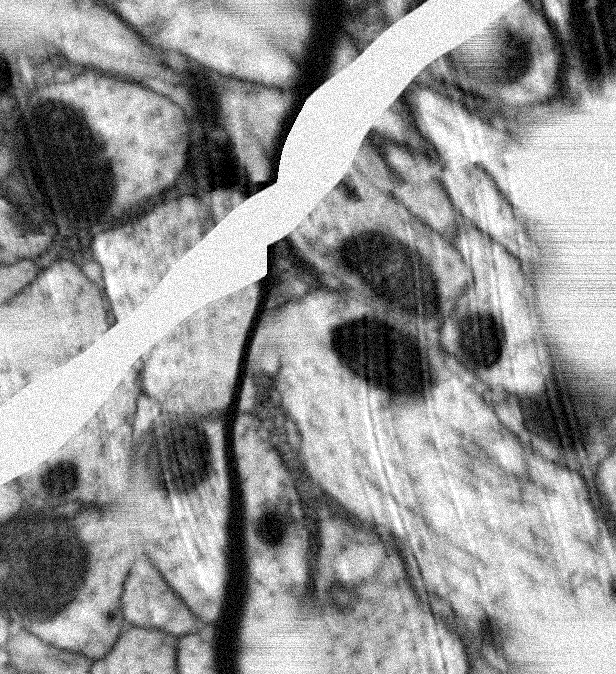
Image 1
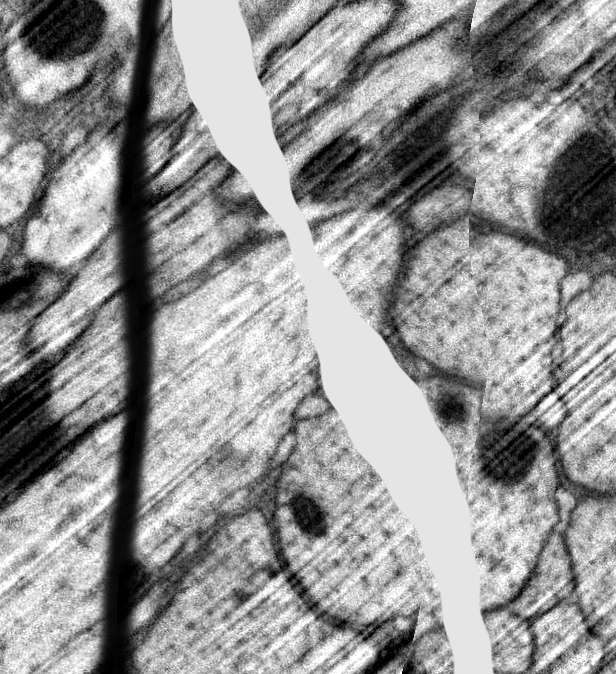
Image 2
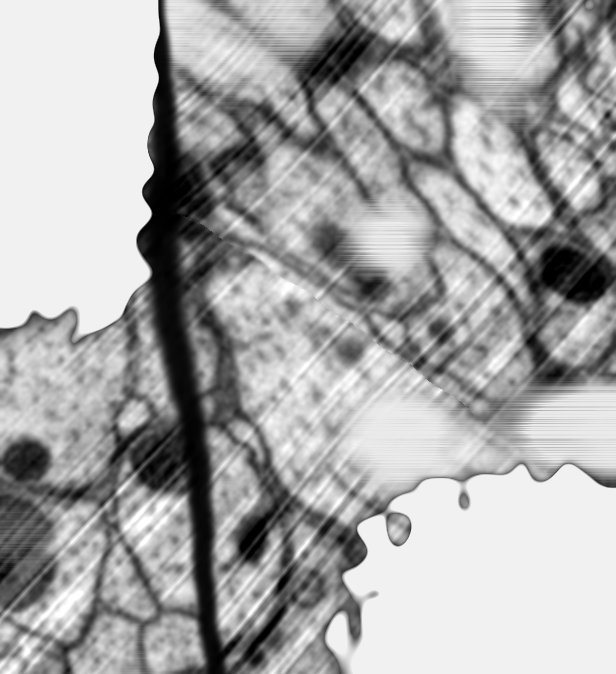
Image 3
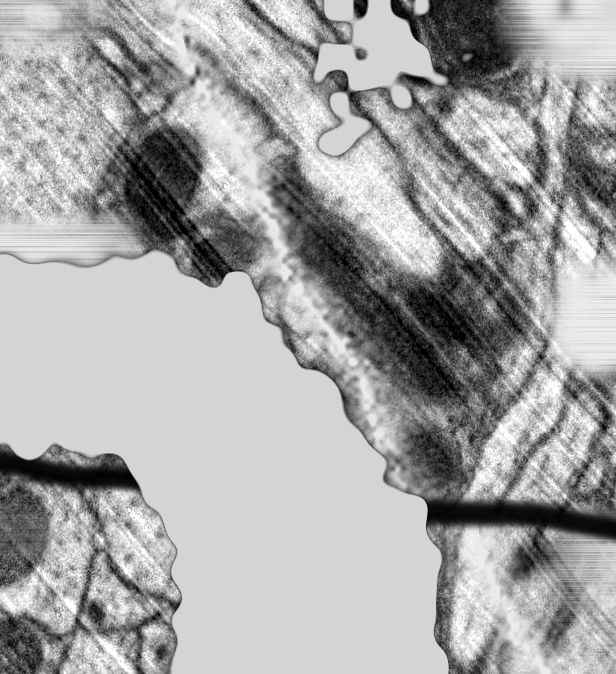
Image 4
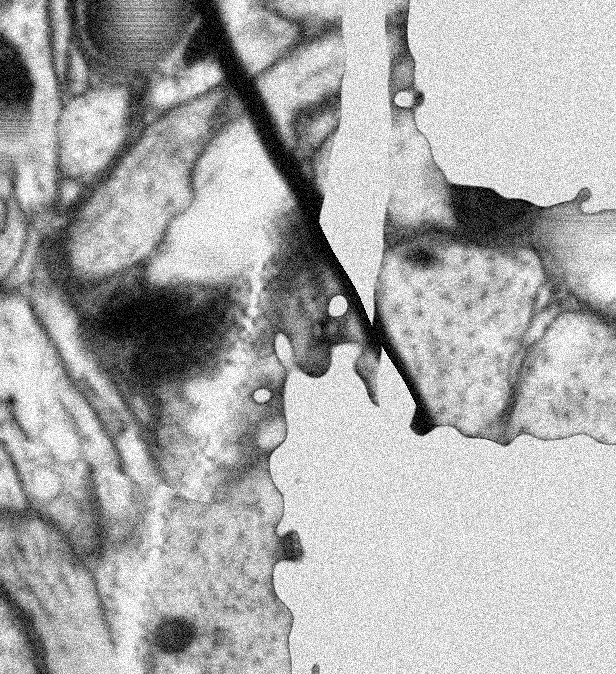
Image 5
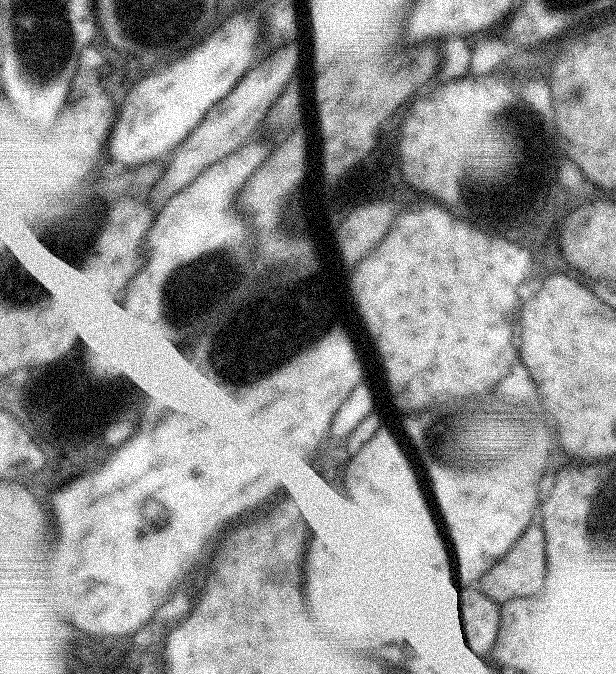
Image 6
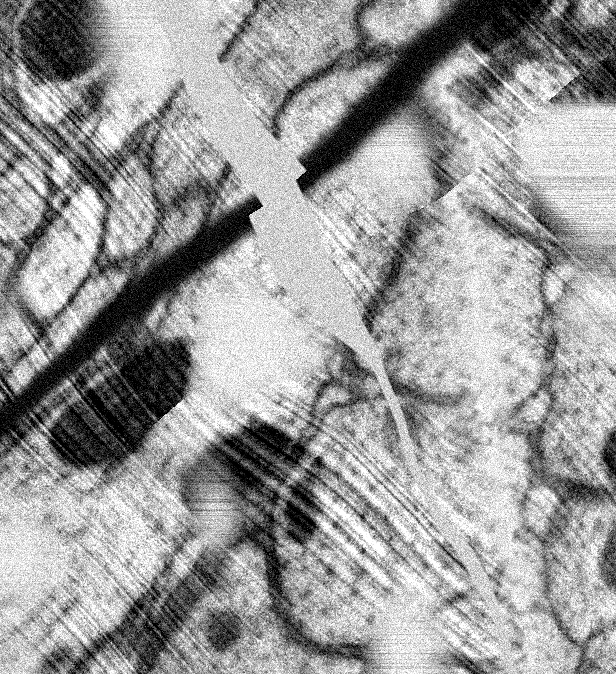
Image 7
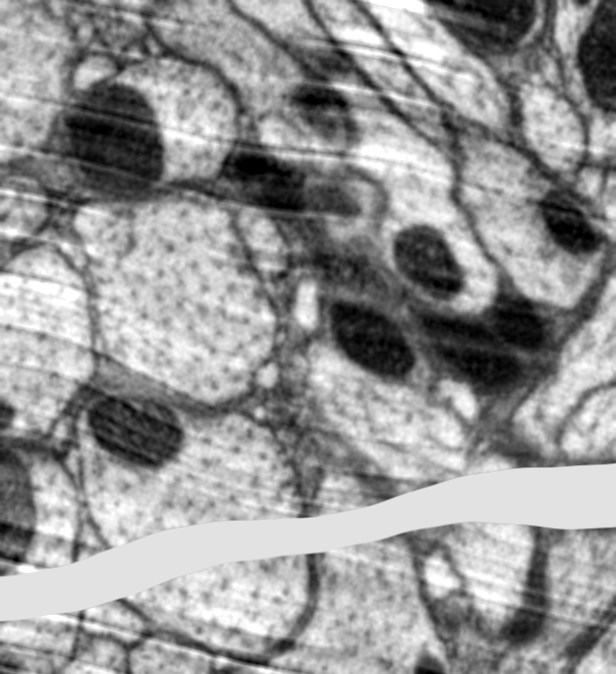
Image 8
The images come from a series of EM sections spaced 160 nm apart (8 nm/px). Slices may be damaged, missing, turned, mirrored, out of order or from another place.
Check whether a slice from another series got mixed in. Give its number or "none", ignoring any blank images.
none

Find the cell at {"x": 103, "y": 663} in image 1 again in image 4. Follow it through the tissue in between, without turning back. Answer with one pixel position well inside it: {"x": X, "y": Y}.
{"x": 97, "y": 666}

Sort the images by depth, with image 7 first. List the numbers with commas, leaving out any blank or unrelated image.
7, 2, 3, 1, 6, 8, 5, 4

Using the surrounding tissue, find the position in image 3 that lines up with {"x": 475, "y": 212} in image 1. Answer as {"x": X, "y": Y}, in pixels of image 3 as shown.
{"x": 424, "y": 187}

